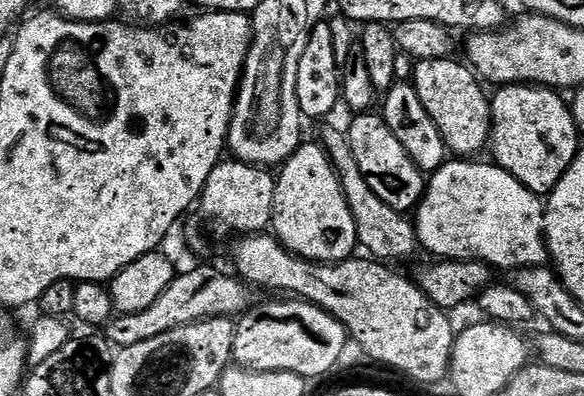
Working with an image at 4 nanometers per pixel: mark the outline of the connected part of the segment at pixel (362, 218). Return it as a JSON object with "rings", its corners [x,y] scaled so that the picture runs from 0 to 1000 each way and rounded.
{"rings":[[[565,326],[548,348],[550,364],[560,386],[565,389],[572,424],[579,429],[579,449],[586,455],[589,492],[596,503],[596,518],[610,553],[613,576],[613,616],[623,631],[628,629],[632,646],[640,654],[652,654],[661,664],[682,664],[687,649],[702,649],[719,629],[716,583],[711,561],[700,545],[680,538],[664,513],[658,513],[630,472],[610,402],[603,391],[598,343],[579,326]]]}

